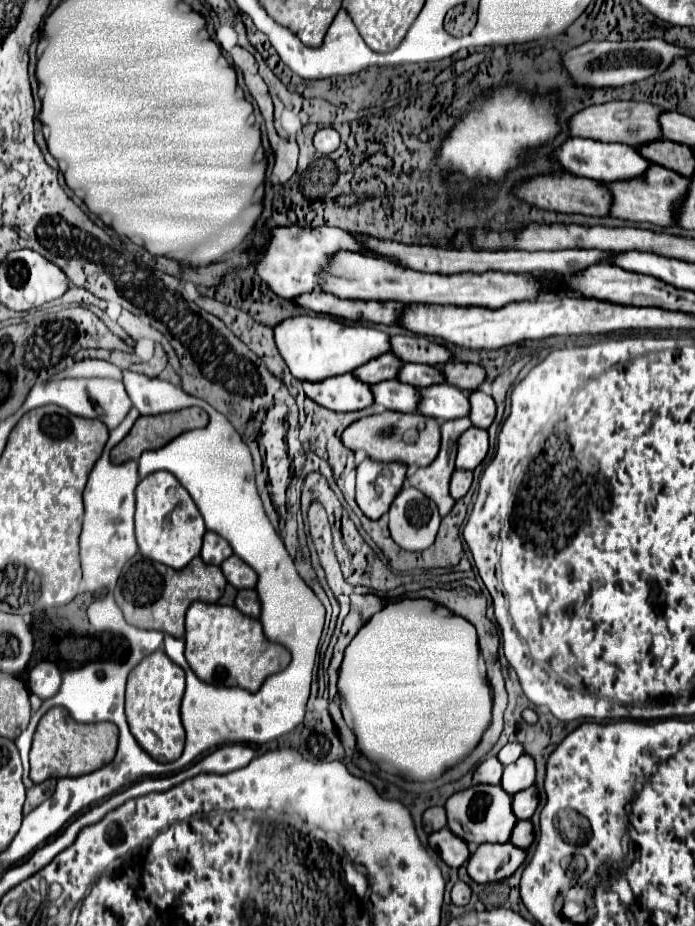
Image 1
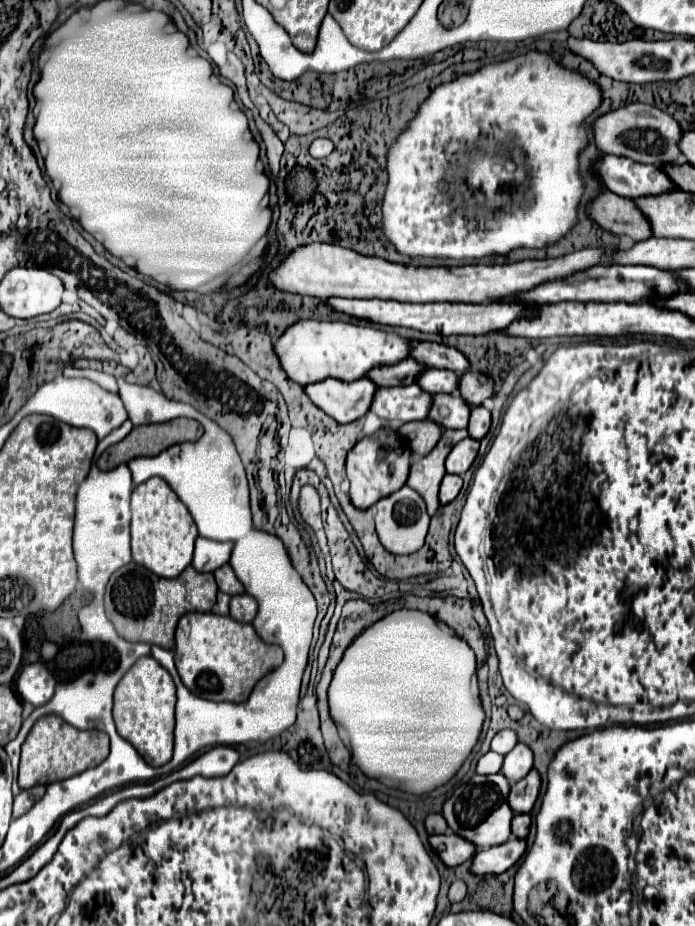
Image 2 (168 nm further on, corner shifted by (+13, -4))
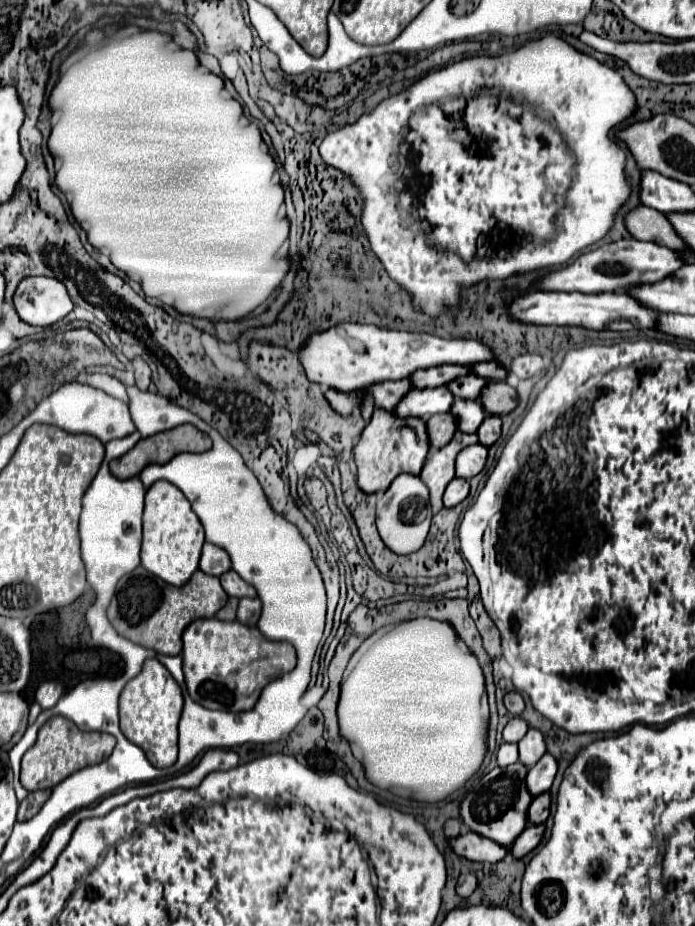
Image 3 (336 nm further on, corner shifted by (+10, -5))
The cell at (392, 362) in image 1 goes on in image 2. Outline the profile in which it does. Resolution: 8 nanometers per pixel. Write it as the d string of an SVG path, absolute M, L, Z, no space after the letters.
M412 358L400 360L398 364L384 364L372 368L366 376L376 384L376 386L404 386L404 384L414 384L414 378L418 372L422 372L424 366L418 364Z

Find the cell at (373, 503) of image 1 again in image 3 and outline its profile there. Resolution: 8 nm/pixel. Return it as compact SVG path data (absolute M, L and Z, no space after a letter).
M375 409L369 425L363 429L353 449L357 463L357 481L365 493L383 493L401 473L419 475L429 453L429 437L425 421L419 417L397 417L385 409Z

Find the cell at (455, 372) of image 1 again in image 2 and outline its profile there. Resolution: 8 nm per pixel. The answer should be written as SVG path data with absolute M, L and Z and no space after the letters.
M466 370L458 378L458 392L470 406L480 406L484 398L492 396L492 378L484 376L482 372Z

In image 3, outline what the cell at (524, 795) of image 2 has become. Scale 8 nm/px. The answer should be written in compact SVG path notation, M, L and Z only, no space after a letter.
M545 753L537 765L533 765L527 773L527 787L531 789L531 795L539 795L543 791L549 791L553 779L557 773L557 759L551 753Z

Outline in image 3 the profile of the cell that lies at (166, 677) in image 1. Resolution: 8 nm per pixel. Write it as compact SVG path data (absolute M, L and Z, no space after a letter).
M147 659L141 673L121 691L119 713L123 735L141 747L153 767L171 767L177 761L177 723L183 709L183 695L171 673L157 661Z

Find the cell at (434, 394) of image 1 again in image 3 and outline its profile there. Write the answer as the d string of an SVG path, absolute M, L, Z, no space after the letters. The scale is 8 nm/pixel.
M455 399L455 405L451 409L453 417L457 419L457 425L465 433L477 433L479 425L485 419L485 409L479 401L463 401Z

